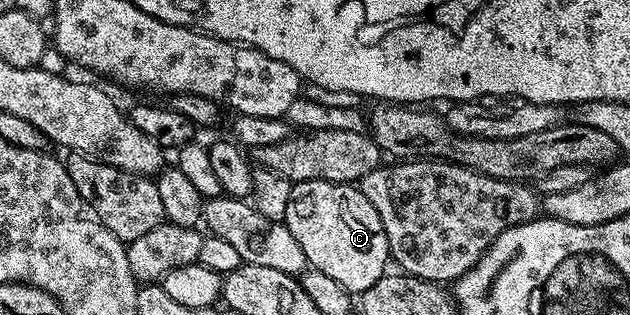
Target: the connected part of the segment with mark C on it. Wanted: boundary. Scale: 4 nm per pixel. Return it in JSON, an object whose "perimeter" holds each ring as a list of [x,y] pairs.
{"perimeter":[[[318,179],[294,183],[283,221],[287,229],[291,229],[295,241],[299,241],[303,253],[307,253],[310,268],[319,273],[327,273],[327,277],[339,281],[339,285],[343,285],[343,289],[347,289],[350,293],[371,289],[375,281],[379,281],[387,274],[388,267],[385,266],[390,266],[391,263],[387,233],[383,229],[383,221],[379,221],[379,213],[375,213],[375,205],[367,201],[360,186]]]}

